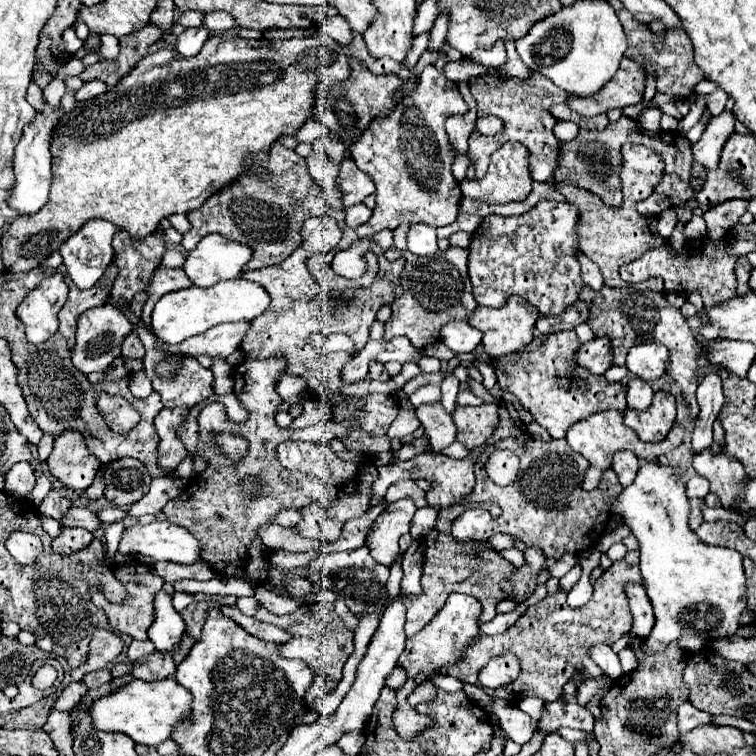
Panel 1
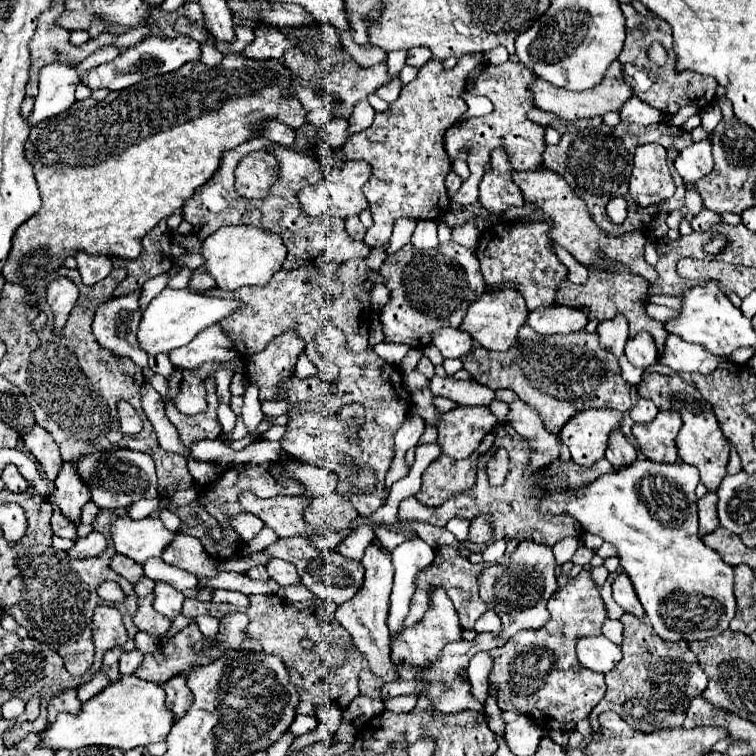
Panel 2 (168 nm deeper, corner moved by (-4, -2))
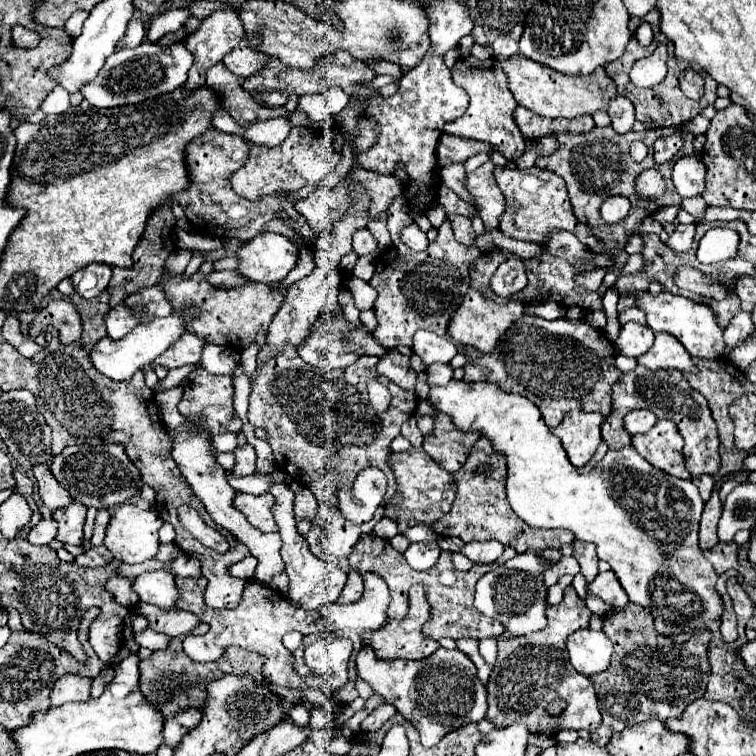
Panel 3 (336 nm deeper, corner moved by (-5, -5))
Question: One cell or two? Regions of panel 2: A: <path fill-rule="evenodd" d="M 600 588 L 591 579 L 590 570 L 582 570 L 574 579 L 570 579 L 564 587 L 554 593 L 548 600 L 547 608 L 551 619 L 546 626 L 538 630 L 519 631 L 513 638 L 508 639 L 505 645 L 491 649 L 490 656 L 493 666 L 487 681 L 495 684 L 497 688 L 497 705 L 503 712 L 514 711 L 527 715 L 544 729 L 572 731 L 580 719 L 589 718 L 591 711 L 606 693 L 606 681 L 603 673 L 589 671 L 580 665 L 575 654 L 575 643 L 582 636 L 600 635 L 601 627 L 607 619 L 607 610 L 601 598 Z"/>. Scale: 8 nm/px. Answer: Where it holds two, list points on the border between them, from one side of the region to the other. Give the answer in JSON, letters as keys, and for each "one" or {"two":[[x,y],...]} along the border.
{"A":"one"}

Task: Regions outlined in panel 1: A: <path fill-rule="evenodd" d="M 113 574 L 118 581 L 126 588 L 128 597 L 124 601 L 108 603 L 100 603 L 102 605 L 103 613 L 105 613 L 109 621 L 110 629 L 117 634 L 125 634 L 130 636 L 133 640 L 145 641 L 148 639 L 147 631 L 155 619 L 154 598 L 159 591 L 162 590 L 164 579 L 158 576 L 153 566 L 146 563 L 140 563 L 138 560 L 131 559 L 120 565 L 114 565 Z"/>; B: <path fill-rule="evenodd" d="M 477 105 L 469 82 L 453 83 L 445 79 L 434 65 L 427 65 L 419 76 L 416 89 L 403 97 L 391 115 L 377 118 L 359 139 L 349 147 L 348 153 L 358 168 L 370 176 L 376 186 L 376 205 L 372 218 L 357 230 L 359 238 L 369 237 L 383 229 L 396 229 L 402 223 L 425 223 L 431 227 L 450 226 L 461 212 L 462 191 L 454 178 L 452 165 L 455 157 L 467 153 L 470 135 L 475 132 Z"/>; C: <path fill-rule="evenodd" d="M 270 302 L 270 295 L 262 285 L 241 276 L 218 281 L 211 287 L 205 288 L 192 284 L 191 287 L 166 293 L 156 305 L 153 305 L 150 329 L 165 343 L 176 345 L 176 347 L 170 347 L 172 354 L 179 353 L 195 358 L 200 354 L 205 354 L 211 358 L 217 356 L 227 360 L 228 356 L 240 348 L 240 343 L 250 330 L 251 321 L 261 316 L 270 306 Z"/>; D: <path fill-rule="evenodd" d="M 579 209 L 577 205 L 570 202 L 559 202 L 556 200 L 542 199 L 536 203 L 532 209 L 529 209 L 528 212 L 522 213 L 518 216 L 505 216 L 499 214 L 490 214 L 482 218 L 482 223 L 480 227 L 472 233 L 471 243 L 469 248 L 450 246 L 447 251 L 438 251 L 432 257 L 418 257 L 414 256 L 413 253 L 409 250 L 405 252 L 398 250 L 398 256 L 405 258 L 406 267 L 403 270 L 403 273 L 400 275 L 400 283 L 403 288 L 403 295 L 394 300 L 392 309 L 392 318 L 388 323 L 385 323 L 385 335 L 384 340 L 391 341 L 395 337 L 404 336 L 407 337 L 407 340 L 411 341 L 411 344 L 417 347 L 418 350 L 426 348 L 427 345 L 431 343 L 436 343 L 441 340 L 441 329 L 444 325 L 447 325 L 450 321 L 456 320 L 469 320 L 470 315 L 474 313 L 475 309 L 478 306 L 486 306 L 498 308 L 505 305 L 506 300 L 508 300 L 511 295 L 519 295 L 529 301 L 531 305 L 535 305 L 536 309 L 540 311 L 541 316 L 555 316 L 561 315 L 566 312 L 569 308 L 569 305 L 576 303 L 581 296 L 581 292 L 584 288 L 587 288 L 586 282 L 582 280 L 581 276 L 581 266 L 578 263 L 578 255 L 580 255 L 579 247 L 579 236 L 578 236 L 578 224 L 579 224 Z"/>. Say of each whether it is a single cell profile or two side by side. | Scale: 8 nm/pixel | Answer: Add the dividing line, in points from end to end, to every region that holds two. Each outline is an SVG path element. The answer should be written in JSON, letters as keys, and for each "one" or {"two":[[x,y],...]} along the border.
{"A":"one","B":{"two":[[457,83],[467,111],[451,114],[444,123],[445,132],[456,156]]},"C":{"two":[[250,322],[242,320],[216,324],[196,335],[189,336],[176,345]]},"D":{"two":[[469,248],[466,272],[472,288],[472,294],[479,305]]}}

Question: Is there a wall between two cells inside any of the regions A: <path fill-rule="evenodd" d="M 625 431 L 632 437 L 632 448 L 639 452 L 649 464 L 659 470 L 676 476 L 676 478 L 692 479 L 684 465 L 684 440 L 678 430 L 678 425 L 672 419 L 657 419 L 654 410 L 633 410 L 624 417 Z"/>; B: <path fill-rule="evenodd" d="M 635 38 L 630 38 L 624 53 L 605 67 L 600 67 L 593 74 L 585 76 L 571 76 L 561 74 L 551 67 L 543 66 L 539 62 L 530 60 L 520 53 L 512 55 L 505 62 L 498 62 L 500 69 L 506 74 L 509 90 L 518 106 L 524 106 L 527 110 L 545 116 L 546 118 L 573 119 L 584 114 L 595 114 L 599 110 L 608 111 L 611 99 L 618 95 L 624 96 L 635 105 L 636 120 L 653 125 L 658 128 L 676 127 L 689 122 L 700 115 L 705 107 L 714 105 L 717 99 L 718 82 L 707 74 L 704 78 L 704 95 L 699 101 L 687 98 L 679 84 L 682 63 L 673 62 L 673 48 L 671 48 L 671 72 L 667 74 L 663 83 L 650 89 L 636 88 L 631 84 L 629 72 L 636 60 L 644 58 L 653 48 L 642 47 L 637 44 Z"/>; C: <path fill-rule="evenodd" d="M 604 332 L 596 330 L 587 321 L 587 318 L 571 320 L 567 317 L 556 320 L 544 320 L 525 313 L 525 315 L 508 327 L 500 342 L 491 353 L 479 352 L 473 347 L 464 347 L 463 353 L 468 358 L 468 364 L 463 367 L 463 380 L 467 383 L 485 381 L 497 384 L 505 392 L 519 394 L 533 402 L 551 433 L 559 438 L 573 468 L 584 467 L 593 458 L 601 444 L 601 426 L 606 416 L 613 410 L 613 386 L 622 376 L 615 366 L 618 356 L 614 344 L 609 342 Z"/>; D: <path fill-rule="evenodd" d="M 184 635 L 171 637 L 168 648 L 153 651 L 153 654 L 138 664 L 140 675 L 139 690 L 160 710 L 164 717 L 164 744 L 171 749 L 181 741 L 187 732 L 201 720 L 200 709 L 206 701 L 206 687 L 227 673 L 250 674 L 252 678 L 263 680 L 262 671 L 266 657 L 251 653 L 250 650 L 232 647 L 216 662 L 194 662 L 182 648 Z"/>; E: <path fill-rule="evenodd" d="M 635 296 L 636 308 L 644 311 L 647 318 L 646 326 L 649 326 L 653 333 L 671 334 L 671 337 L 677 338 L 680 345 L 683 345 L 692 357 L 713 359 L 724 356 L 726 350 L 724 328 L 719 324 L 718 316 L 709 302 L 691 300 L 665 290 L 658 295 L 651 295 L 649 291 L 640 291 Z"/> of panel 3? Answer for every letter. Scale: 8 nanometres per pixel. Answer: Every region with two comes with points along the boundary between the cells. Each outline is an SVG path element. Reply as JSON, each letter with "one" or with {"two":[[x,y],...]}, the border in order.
{"A":{"two":[[658,419],[649,429],[636,433],[632,437]]},"B":{"two":[[605,67],[604,69],[613,80],[618,94]]},"C":{"two":[[605,417],[600,412],[573,409],[551,429]]},"D":{"two":[[199,709],[191,707],[181,708],[164,719]]},"E":"one"}

